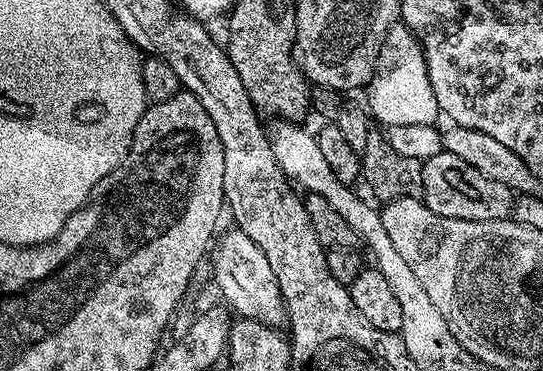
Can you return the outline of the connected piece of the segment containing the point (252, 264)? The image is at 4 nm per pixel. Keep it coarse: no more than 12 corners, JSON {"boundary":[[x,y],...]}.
{"boundary":[[230,227],[214,281],[231,310],[266,325],[287,320],[264,251]]}

